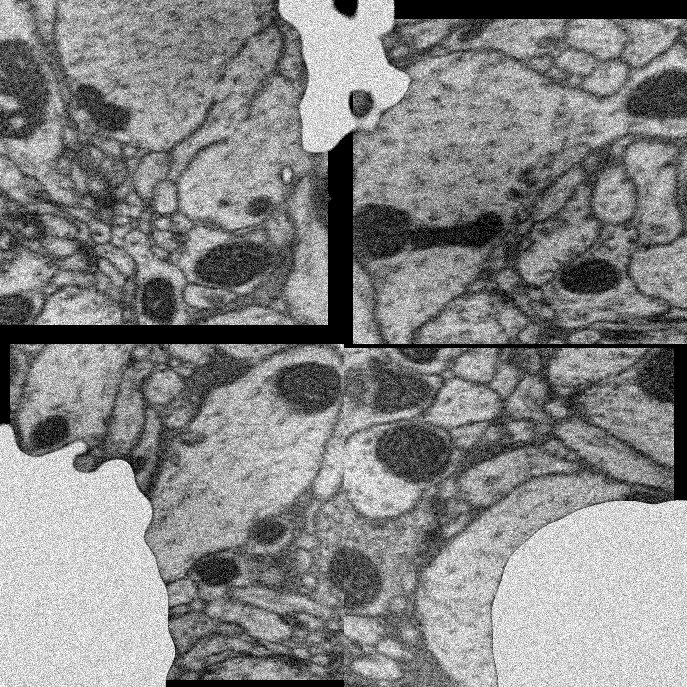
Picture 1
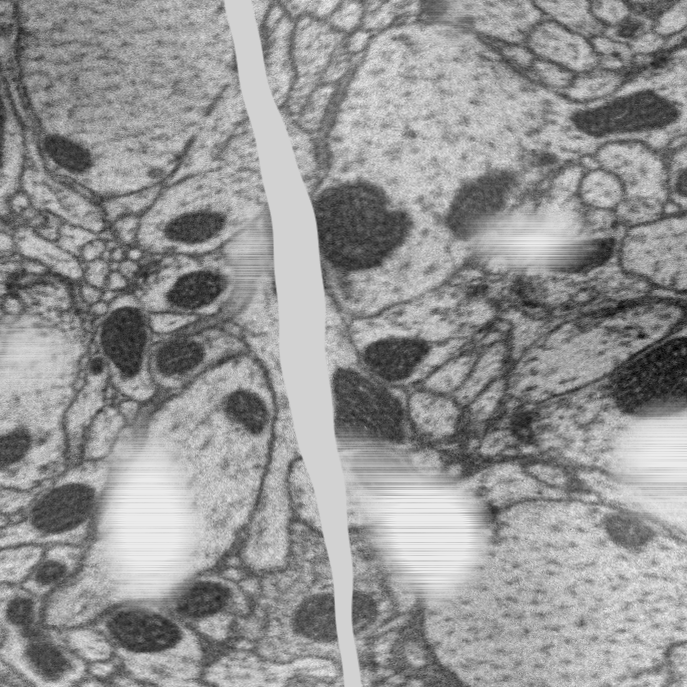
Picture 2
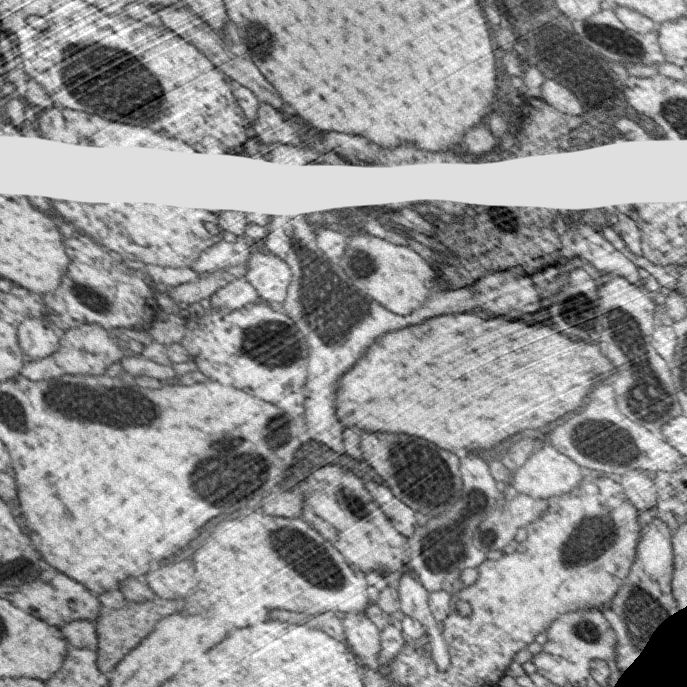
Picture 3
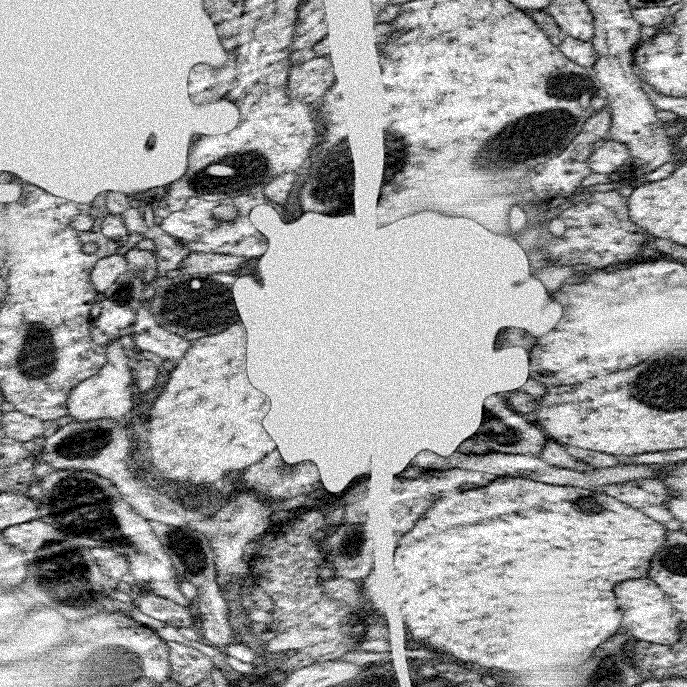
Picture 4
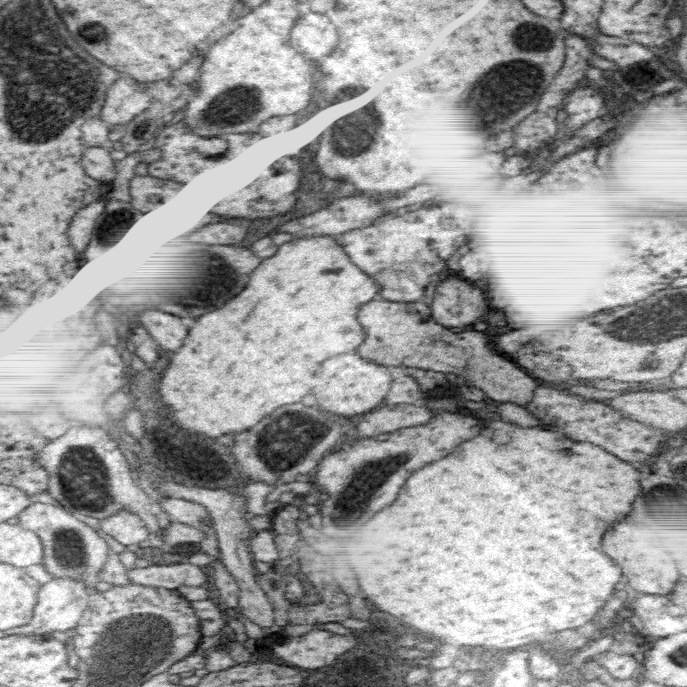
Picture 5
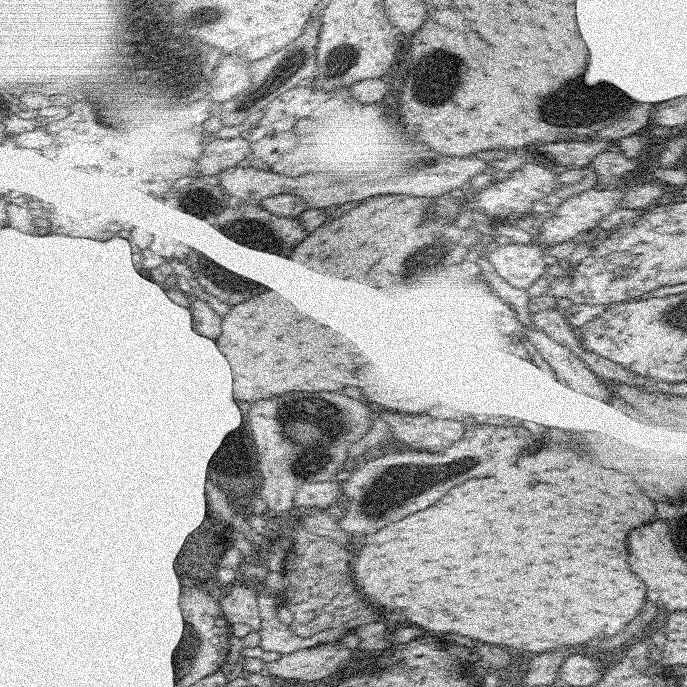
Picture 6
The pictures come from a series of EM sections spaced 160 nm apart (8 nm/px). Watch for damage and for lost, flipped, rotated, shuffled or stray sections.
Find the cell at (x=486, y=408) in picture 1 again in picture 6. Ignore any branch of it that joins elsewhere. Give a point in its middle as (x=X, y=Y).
(x=519, y=263)

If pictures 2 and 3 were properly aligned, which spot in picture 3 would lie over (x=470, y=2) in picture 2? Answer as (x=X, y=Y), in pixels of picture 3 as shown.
(x=12, y=547)

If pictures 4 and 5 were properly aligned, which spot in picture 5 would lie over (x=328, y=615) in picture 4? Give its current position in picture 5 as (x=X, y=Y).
(x=330, y=579)

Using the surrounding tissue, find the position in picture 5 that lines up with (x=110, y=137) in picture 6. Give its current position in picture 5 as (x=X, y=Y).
(x=32, y=152)

